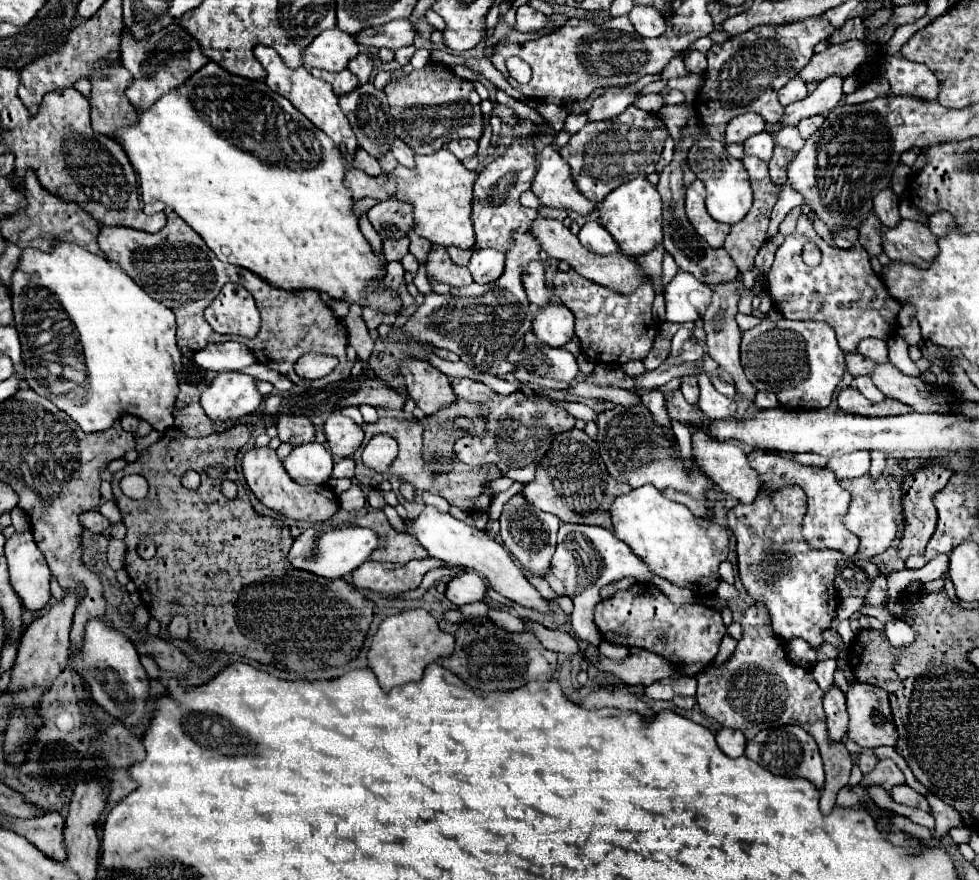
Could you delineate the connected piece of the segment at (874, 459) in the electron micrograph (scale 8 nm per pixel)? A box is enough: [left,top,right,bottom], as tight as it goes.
[870,451,886,477]

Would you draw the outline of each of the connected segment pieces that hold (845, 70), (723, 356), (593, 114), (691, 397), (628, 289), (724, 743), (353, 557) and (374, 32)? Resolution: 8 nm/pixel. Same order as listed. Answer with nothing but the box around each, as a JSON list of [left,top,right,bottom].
[[798,39,866,83],[702,277,756,399],[586,87,640,121],[680,375,698,405],[532,217,648,293],[716,729,746,757],[288,527,378,579],[356,19,414,49]]

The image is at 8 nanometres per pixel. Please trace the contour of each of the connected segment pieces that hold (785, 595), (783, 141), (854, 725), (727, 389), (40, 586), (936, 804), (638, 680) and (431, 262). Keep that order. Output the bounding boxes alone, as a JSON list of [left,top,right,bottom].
[[728,487,842,649],[776,127,805,150],[846,683,898,747],[710,377,736,397],[6,531,50,611],[926,793,960,842],[602,651,672,685],[426,245,472,287]]

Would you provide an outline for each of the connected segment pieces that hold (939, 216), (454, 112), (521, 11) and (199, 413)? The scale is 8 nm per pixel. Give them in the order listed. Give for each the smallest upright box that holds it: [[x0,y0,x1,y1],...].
[[928,213,954,237],[386,63,484,155],[516,5,548,31],[174,403,212,437]]

